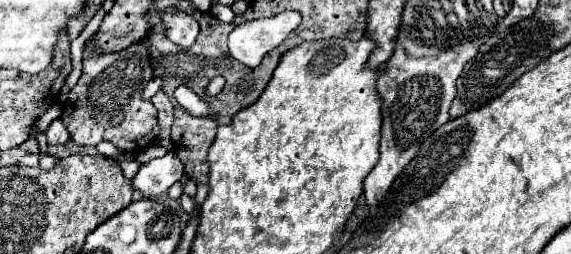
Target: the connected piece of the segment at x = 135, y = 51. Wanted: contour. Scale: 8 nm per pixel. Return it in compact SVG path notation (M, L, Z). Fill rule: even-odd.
M90 38L84 44L82 76L70 90L62 112L62 122L70 132L70 140L78 146L96 146L98 142L108 140L118 150L132 156L158 144L160 126L156 122L156 108L152 102L142 100L142 90L154 76L152 70L148 44L136 42L118 52L98 52L94 40ZM116 114L122 114L124 120L118 126L112 126L110 120Z

